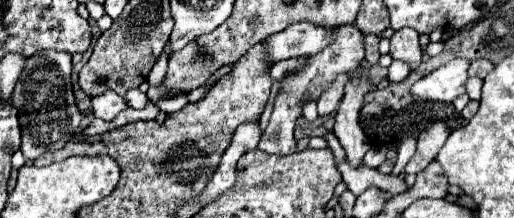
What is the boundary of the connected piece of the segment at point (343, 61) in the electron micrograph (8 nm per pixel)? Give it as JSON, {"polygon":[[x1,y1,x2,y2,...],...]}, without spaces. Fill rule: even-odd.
{"polygon":[[345,24,345,26,339,26,335,28,335,42,329,44,325,50,321,50,319,54,311,56,307,60,307,64,297,70,297,72,291,72,283,78,283,90,279,92,277,100,275,100,275,108,273,108,273,114,271,114,271,120,269,120,269,126,265,128,263,132,263,140,259,142,259,150,267,152,267,154,293,154,297,148,295,148,295,138,293,138,293,128,295,128,295,120,297,116,301,114,303,110,303,104,307,100,317,100,317,96,333,82,333,78,337,74,353,74,359,64,363,62,365,58,365,50,363,50,363,34,359,32,357,26,353,24]]}

